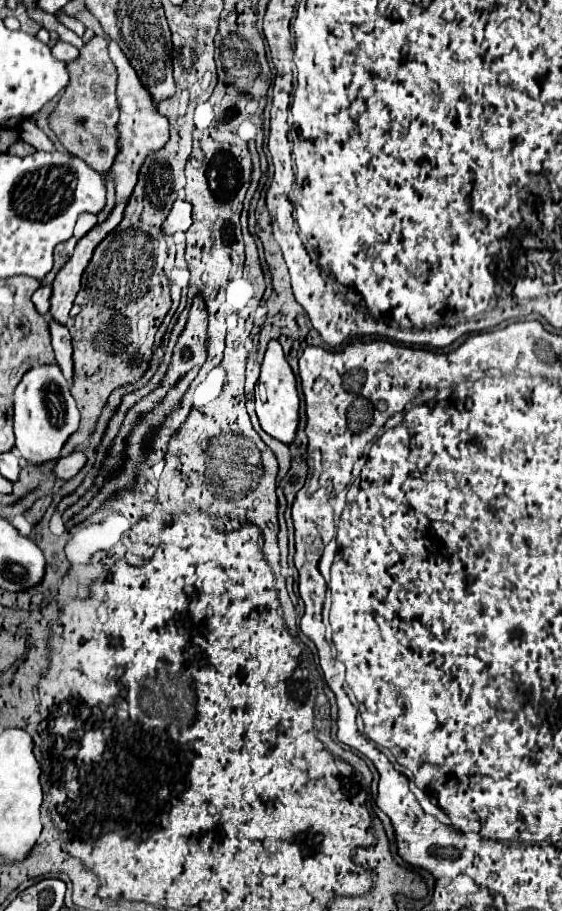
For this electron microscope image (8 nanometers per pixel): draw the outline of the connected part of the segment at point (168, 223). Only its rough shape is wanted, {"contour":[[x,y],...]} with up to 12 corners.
{"contour":[[175,201],[163,223],[165,233],[191,227],[191,205]]}

